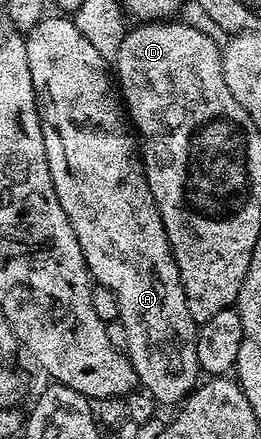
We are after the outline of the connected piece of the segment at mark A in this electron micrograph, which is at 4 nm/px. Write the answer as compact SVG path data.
M52 17L41 19L39 25L35 25L35 29L31 29L25 35L27 61L31 69L33 88L37 94L37 112L41 114L41 128L43 129L43 141L47 149L47 161L51 169L51 181L55 181L55 193L59 197L59 205L63 205L63 213L67 213L67 217L71 221L71 229L75 229L75 237L79 241L79 249L89 267L90 276L100 286L113 292L113 296L117 298L117 319L123 325L123 329L127 329L125 351L137 374L138 384L144 390L149 391L151 397L155 397L155 401L159 405L177 402L177 404L180 404L188 399L190 391L199 383L199 378L197 379L197 375L199 376L201 371L201 366L197 360L197 329L199 325L193 320L189 312L189 302L181 284L177 262L167 237L167 229L163 229L163 217L159 217L155 197L147 185L145 165L139 150L139 139L127 118L123 100L115 86L114 76L111 74L110 64L93 48L91 41L87 41L87 37L83 37L83 33L79 33L79 29L73 24L72 18L61 18L65 19L52 19Z

